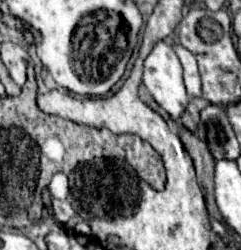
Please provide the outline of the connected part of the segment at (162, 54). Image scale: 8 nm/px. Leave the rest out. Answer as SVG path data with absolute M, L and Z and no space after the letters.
M164 41L156 43L152 53L144 63L144 85L148 87L154 101L174 119L186 111L190 101L184 81L182 81L182 65L170 45Z

